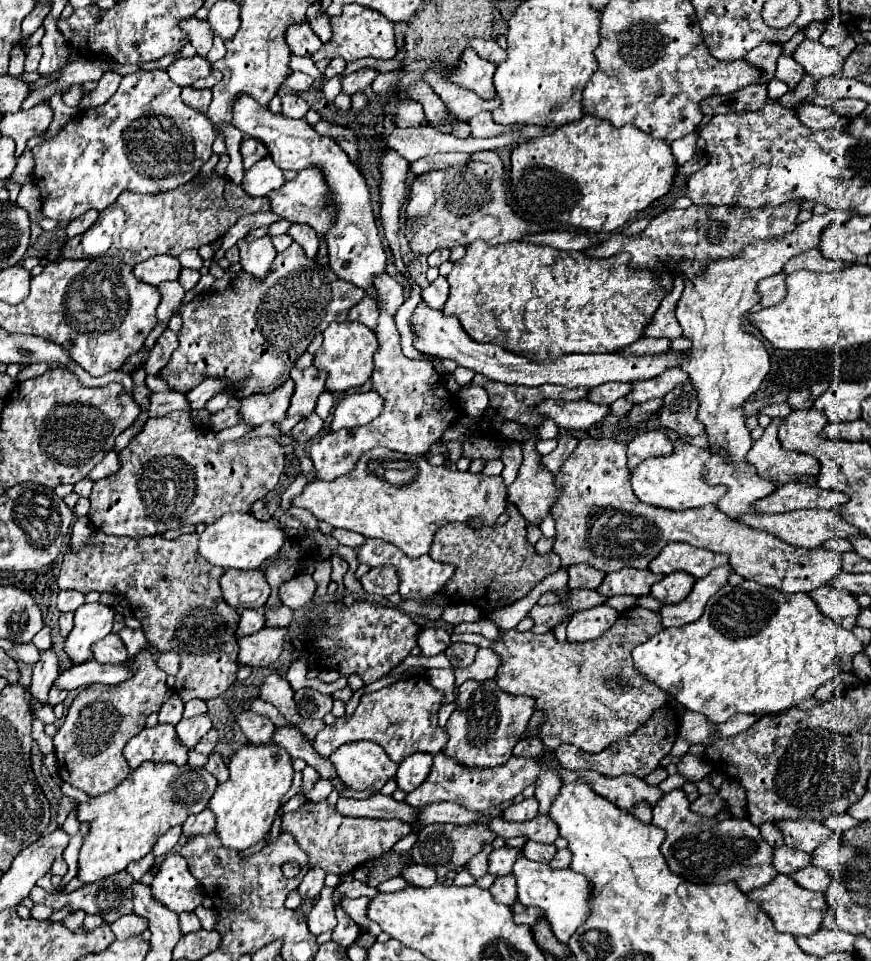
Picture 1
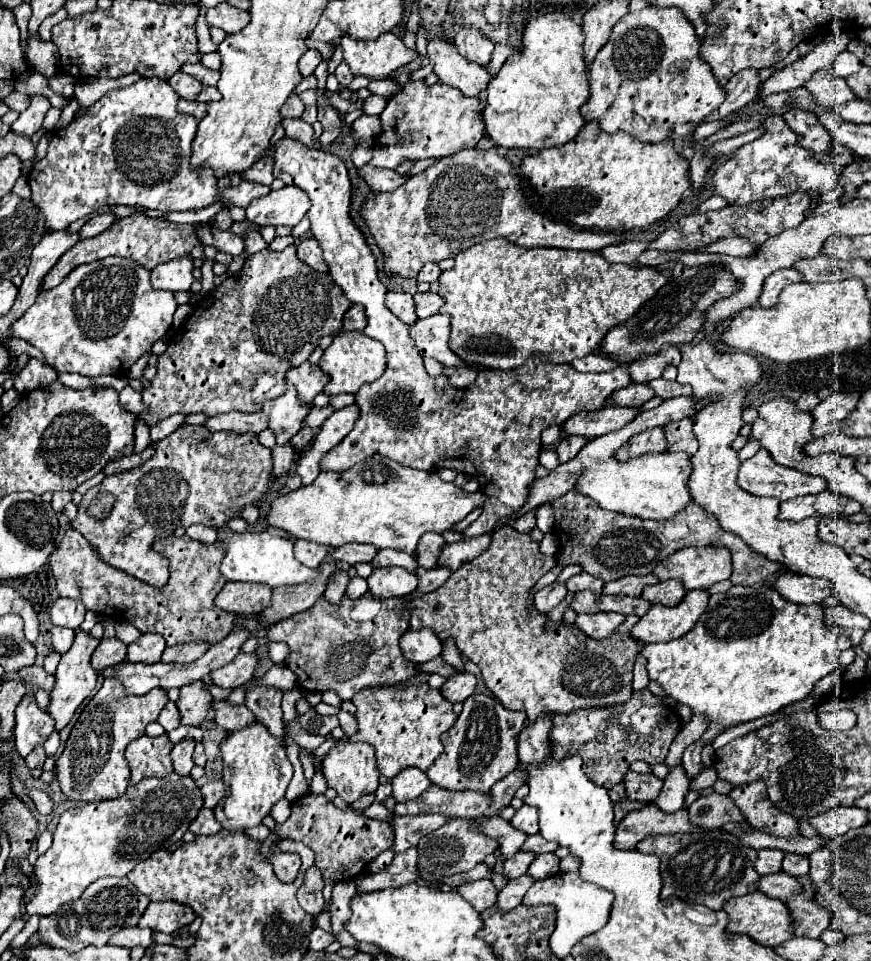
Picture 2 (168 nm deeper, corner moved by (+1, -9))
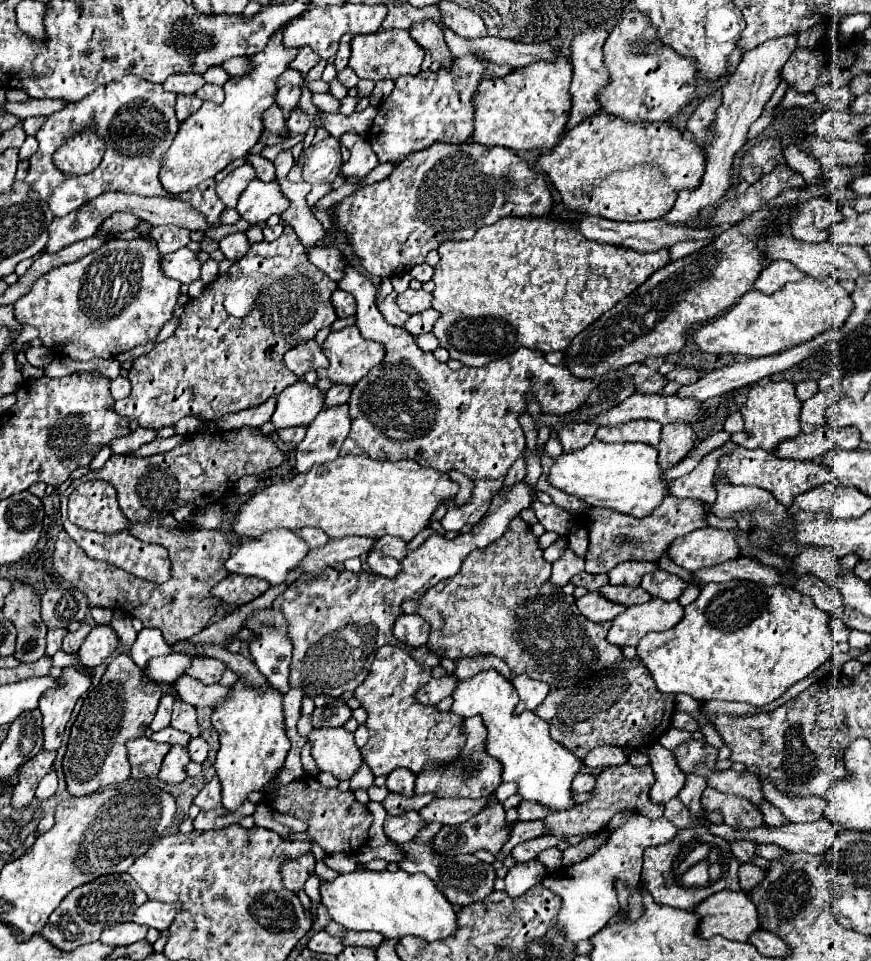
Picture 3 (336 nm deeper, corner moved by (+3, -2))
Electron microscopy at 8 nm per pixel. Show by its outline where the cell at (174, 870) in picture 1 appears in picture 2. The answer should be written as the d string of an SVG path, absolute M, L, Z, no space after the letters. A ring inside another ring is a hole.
M149 903L143 913L139 927L149 927L159 933L173 933L189 923L193 923L195 913L179 903Z

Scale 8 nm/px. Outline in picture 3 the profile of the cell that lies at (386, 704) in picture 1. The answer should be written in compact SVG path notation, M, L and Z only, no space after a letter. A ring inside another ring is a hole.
M381 646L367 680L363 680L353 696L367 710L369 740L363 746L363 760L375 776L391 774L395 768L409 768L419 774L425 762L453 762L465 742L461 734L463 718L453 712L441 712L437 706L425 706L417 700L417 688L423 688L431 680L431 668L417 664L405 650L397 646ZM441 722L449 722L451 728L443 734L433 732Z

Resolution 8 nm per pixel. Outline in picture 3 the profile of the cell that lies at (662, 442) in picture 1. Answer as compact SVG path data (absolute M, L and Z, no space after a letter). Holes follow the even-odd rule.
M633 420L615 428L601 426L595 436L601 442L645 442L657 446L661 438L661 424L653 420Z

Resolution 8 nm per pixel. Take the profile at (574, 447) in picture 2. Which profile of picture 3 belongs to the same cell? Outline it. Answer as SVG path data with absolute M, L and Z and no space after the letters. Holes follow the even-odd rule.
M579 422L579 424L565 426L565 428L559 432L559 440L561 440L565 452L573 452L573 450L585 448L585 446L595 438L595 432L597 432L597 426L595 426L595 424Z

